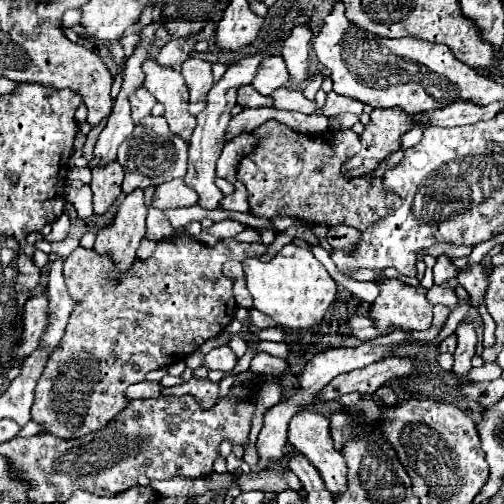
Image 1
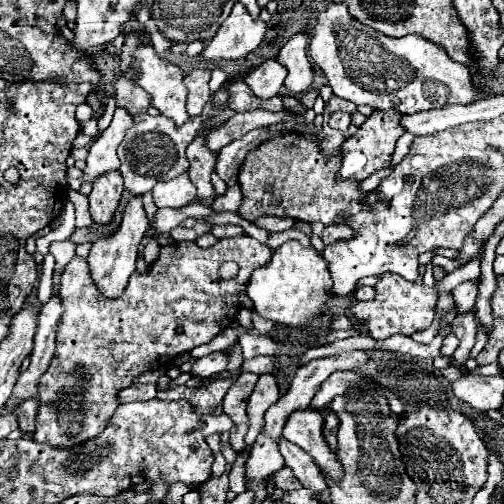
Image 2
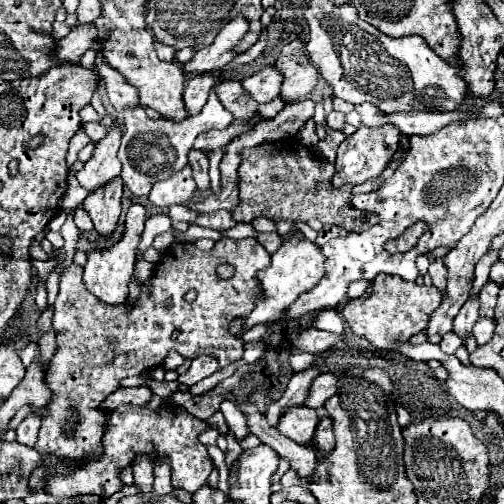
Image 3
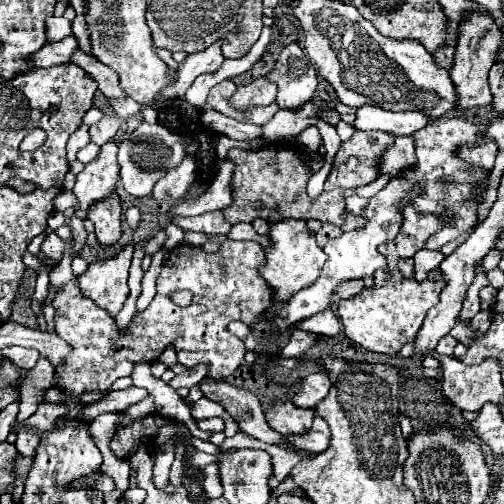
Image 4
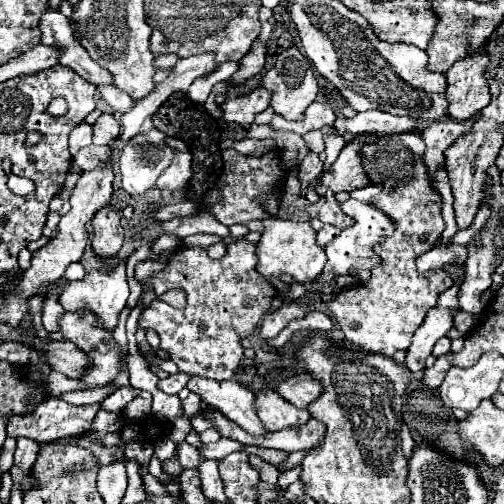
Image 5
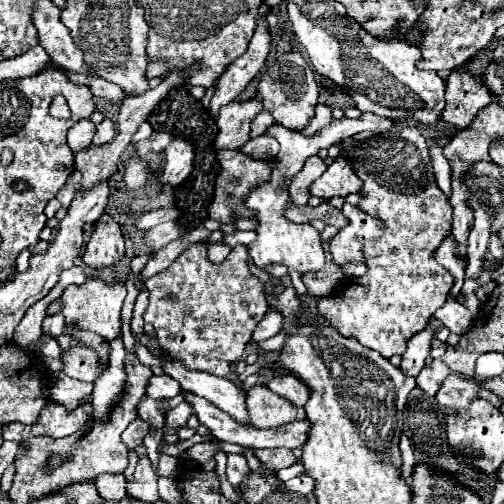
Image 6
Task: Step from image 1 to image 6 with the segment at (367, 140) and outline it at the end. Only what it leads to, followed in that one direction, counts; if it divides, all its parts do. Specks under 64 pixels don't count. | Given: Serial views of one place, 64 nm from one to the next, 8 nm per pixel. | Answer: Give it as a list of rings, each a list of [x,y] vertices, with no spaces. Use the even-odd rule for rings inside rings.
[[[338,156],[328,166],[328,170],[308,186],[308,192],[322,200],[330,200],[334,196],[348,196],[360,190],[362,190],[362,184],[358,176],[352,174],[352,168],[348,168],[348,160],[344,160],[342,156]]]

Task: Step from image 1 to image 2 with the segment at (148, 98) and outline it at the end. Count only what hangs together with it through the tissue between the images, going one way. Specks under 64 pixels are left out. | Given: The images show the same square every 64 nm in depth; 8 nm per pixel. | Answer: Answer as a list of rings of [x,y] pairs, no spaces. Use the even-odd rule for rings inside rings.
[[[116,76],[112,82],[112,94],[116,98],[118,108],[126,108],[130,114],[146,112],[148,110],[148,96],[146,92],[132,80],[124,76]]]

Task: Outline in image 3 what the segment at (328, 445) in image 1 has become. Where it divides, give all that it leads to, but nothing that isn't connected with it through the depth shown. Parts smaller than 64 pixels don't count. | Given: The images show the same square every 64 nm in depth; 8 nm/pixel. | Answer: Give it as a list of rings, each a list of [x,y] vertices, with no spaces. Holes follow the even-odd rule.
[[[296,406],[296,408],[288,408],[284,416],[280,416],[276,428],[280,434],[288,436],[290,440],[296,440],[302,446],[312,446],[310,438],[312,432],[316,430],[316,424],[318,424],[316,410],[308,406]]]

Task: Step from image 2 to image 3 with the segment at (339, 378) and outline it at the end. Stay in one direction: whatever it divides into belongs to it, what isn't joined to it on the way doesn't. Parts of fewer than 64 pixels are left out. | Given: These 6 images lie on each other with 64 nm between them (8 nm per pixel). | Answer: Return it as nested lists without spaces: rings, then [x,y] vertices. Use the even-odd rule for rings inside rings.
[[[324,372],[324,374],[318,374],[312,384],[310,384],[310,392],[308,392],[308,398],[304,402],[304,406],[308,408],[322,408],[324,400],[328,400],[332,396],[332,392],[336,392],[336,376],[332,372]]]

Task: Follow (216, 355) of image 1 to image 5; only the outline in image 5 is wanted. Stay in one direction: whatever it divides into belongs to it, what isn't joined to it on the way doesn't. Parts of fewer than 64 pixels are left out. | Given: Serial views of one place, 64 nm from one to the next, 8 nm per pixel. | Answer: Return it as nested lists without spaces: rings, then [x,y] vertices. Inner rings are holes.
[[[184,372],[172,374],[168,378],[158,380],[158,390],[166,392],[166,394],[178,394],[186,386],[186,380],[188,380],[188,374],[184,374]]]

